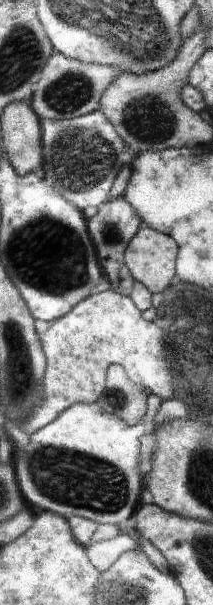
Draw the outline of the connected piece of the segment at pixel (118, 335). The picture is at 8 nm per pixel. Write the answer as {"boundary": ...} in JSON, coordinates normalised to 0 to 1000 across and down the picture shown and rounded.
{"boundary":[[[521,476],[460,486],[423,486],[324,517],[244,531],[216,552],[192,555],[192,567],[211,574],[225,598],[211,618],[211,663],[178,678],[178,688],[150,689],[141,696],[108,701],[108,707],[94,707],[141,719],[225,704],[329,669],[455,663],[488,648],[507,608],[531,602],[568,602],[615,628],[648,638],[704,641],[704,648],[765,663],[822,655],[822,625],[798,608],[775,549],[732,532],[685,531],[667,524],[667,512],[638,506],[620,493],[559,488]]]}

